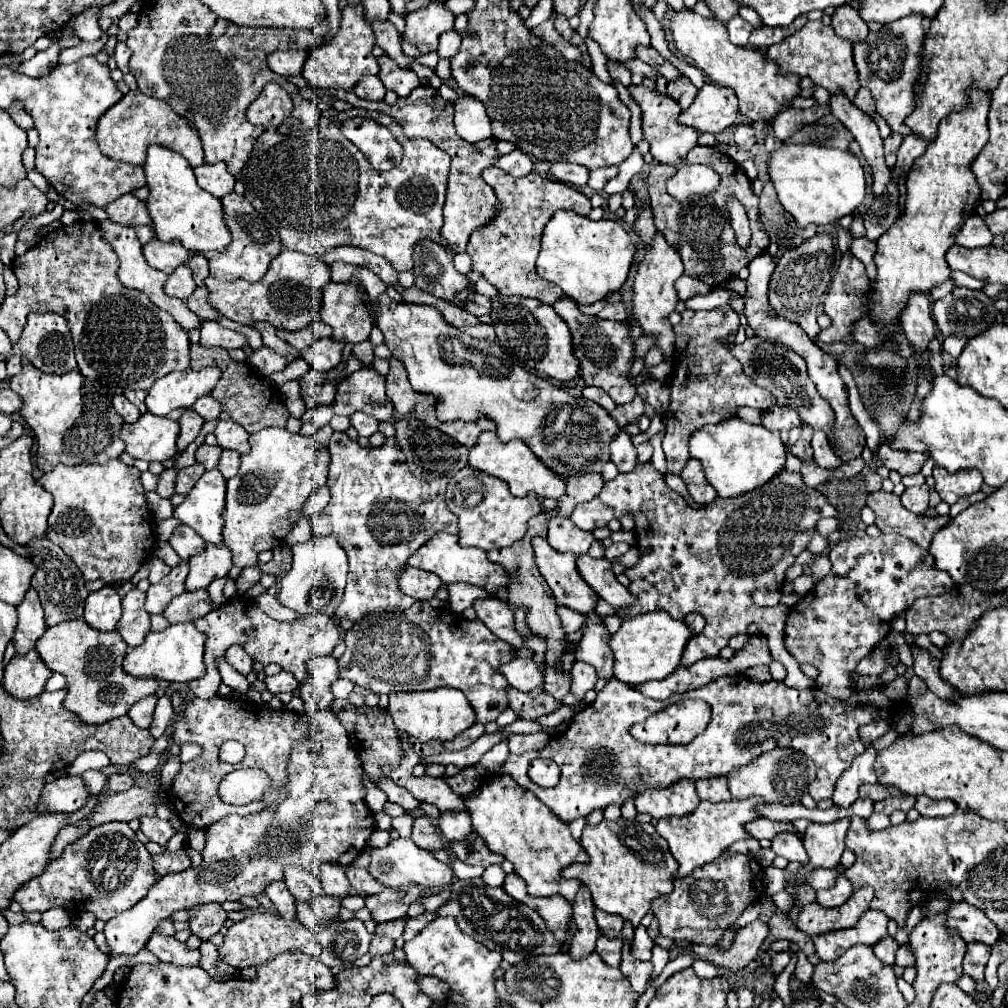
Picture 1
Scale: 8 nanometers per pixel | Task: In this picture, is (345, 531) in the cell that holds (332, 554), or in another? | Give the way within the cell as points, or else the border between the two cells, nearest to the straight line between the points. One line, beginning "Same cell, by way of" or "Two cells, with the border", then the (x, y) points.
Two cells, with the border (313, 535), (334, 535), (336, 540), (339, 541), (339, 545), (343, 547), (347, 554), (348, 575), (346, 587), (344, 588), (343, 600), (335, 613)

